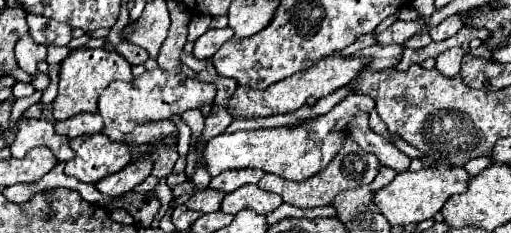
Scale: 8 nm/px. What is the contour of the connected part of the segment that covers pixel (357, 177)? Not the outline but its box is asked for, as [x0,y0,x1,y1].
[258,139,380,209]

